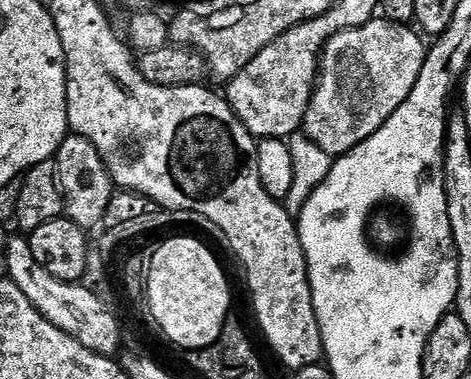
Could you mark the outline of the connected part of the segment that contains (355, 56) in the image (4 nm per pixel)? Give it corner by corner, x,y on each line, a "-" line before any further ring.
376,16
365,25
332,35
319,56
318,78
302,125
304,134
332,158
345,154
354,145
352,136
360,127
365,132
370,131
377,120
382,122
387,119
409,96
427,57
428,45
422,39
424,37
414,27
384,16

